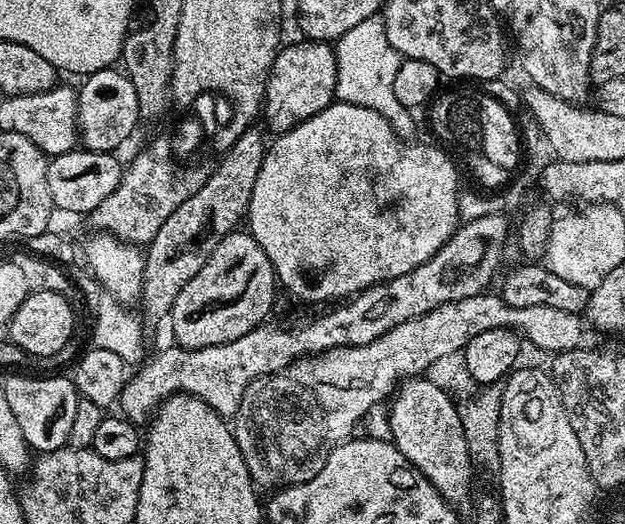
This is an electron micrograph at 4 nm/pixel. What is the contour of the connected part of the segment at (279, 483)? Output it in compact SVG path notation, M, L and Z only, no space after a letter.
M483 292L464 300L440 304L440 308L432 308L432 312L419 318L404 320L404 324L396 324L396 328L384 332L384 336L372 340L372 344L337 346L325 350L323 354L298 358L280 372L266 378L257 378L252 384L248 384L238 410L232 416L234 439L246 458L248 472L255 487L281 488L312 480L312 476L316 476L316 472L324 468L324 460L328 460L330 453L355 433L354 425L377 402L385 403L403 380L425 375L429 365L435 363L440 356L465 351L472 336L480 336L480 332L512 330L529 345L531 342L532 345L539 346L547 355L562 354L562 346L554 346L554 338L558 338L558 322L554 322L554 314L559 311L560 308L547 306L510 306L503 300L501 293Z

